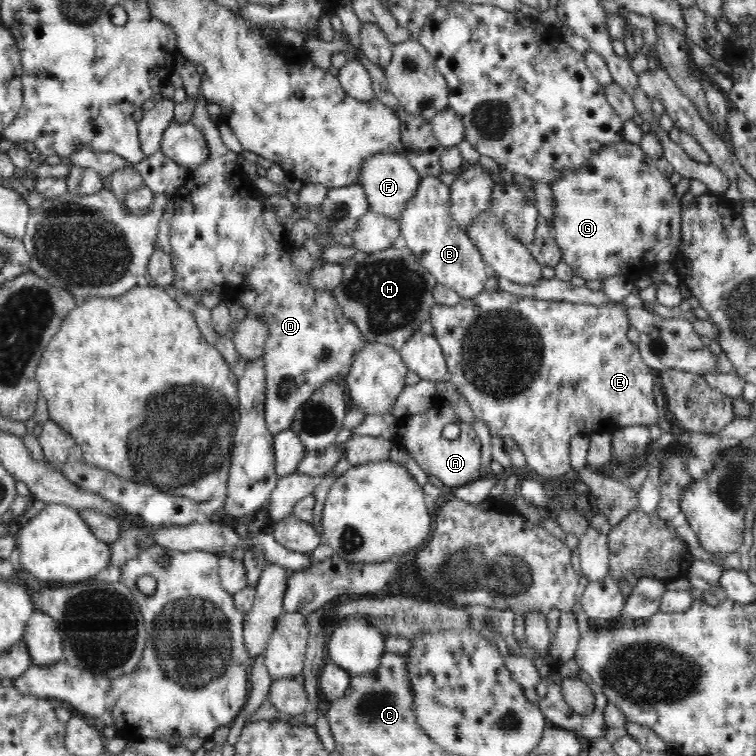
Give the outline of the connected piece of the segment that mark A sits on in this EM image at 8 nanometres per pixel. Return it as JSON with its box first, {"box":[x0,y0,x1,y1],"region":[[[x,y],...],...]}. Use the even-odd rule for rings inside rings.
{"box":[396,403,481,488],"region":[[[447,403],[433,406],[430,410],[403,419],[396,441],[414,458],[427,475],[435,476],[442,480],[446,488],[458,487],[463,484],[481,479],[480,471],[481,446],[476,431],[470,424],[462,422]],[[446,424],[458,424],[460,435],[456,440],[450,441],[442,435]]]}

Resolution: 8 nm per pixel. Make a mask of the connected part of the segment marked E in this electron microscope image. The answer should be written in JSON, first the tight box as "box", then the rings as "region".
{"box":[430,290,663,478],"region":[[[485,290],[472,298],[460,300],[460,304],[454,306],[442,306],[432,304],[430,324],[434,327],[434,336],[442,348],[450,381],[454,391],[467,400],[473,410],[476,420],[482,420],[491,436],[510,436],[516,440],[519,449],[526,456],[527,466],[536,474],[546,478],[558,478],[571,470],[571,457],[569,454],[570,440],[573,436],[588,436],[596,433],[611,433],[622,426],[632,424],[652,425],[661,420],[663,413],[654,399],[654,382],[658,378],[656,374],[650,374],[648,367],[641,358],[638,348],[627,338],[627,332],[631,327],[624,302],[610,305],[593,305],[571,303],[556,300],[538,300],[529,296],[514,296],[509,292]]]}

